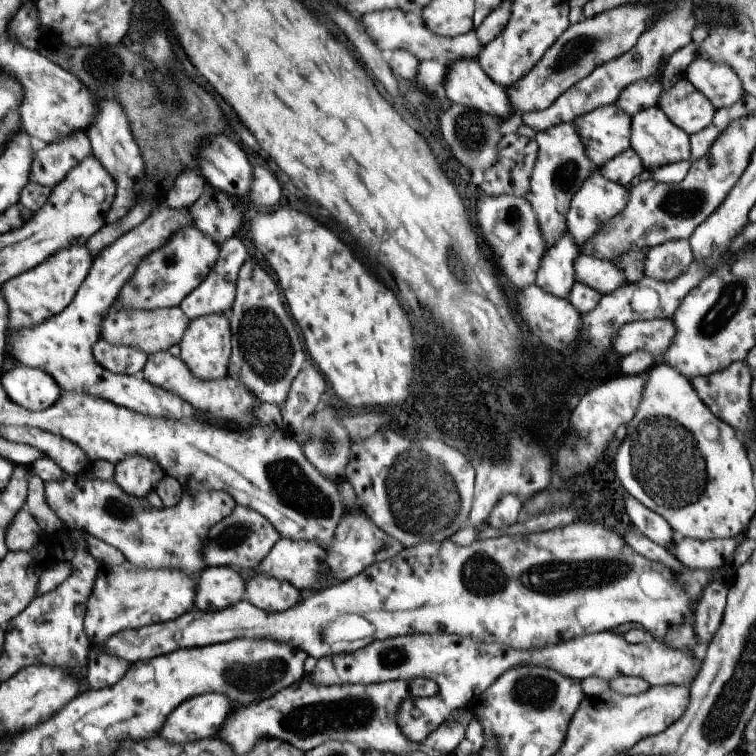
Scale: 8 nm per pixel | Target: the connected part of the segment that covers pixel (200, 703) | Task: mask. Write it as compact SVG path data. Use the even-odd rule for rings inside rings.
M200 694L188 698L172 710L158 735L173 744L213 738L233 707L223 694Z

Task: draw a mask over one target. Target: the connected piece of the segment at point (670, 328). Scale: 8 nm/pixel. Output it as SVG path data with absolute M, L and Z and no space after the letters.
M671 318L629 321L617 328L611 349L624 360L630 353L645 351L655 362L661 362L665 350L671 346L673 336L675 326Z

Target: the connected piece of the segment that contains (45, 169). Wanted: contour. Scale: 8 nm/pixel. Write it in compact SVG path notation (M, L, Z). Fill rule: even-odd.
M81 130L73 132L61 142L46 144L35 152L30 164L28 182L52 189L65 178L71 168L91 155L86 133Z

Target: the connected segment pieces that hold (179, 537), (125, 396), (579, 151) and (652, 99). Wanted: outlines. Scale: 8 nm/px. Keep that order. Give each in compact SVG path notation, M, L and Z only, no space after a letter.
M69 475L59 481L44 483L44 495L47 506L55 512L55 516L67 530L80 530L84 535L93 536L117 548L124 556L124 560L140 569L181 570L195 578L205 568L205 560L201 554L205 536L211 526L231 514L236 505L233 498L226 492L216 490L183 490L175 506L169 508L147 508L145 499L127 496L113 480L98 478L85 479L81 476Z
M165 204L153 208L149 215L137 226L122 234L109 246L105 246L93 258L89 272L78 286L71 302L59 314L49 320L31 326L19 328L11 336L10 363L39 368L53 377L59 388L65 392L83 392L89 396L97 396L101 400L112 402L115 406L145 416L183 420L183 418L205 419L200 412L195 412L182 398L171 394L162 388L149 384L141 375L120 375L101 368L93 360L92 346L99 338L99 326L111 302L116 300L123 284L133 276L137 264L161 248L175 230L183 226L193 227L189 216L189 208L171 209Z
M571 122L550 126L536 132L534 140L538 148L537 158L529 176L529 190L524 197L535 213L545 248L551 248L565 232L566 212L571 197L579 190L583 180L592 173L595 167L585 156L583 144Z
M653 76L645 78L645 80L637 80L637 82L622 88L615 104L619 110L623 110L623 112L627 112L631 116L640 110L655 107L661 91L660 79L657 77Z

